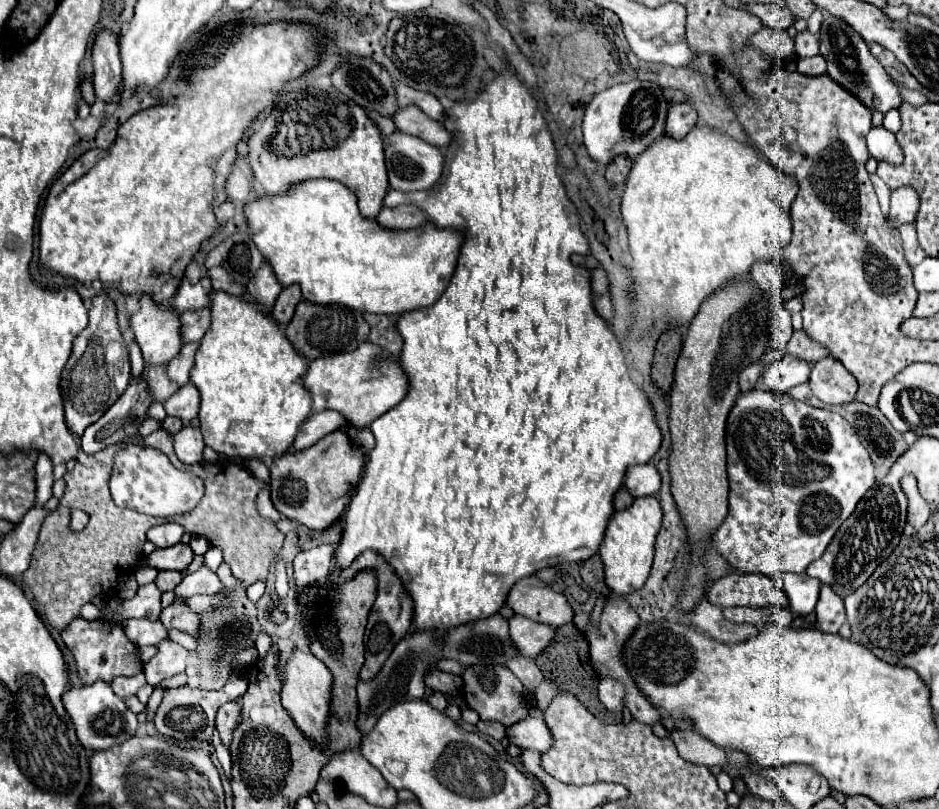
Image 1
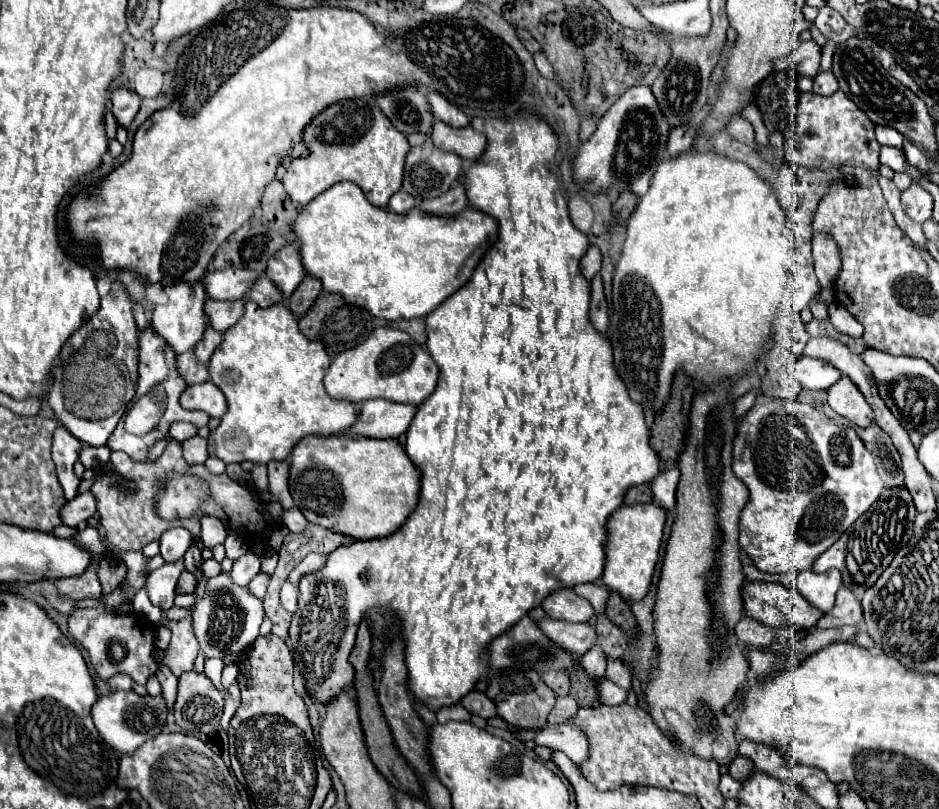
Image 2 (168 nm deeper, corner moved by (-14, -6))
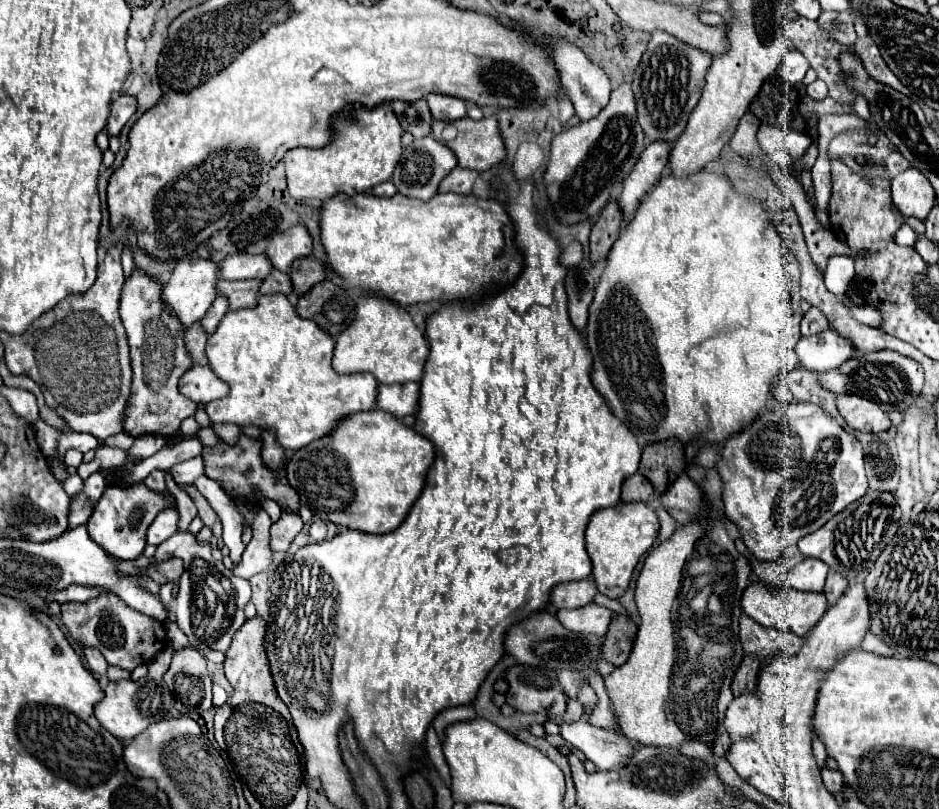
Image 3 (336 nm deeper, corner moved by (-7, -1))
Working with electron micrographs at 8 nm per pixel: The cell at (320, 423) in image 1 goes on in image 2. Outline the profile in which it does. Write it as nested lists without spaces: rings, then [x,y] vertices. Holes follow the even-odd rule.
[[[366,400],[360,404],[360,418],[346,430],[350,436],[398,438],[404,434],[416,414],[414,404],[396,404],[390,400]]]

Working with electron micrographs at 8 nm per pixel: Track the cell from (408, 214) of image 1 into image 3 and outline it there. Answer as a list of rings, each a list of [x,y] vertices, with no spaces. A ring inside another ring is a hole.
[[[455,167],[439,185],[437,193],[461,193],[461,195],[469,195],[471,187],[475,183],[475,179],[479,177],[479,173],[471,171],[471,169],[463,169],[463,167]]]

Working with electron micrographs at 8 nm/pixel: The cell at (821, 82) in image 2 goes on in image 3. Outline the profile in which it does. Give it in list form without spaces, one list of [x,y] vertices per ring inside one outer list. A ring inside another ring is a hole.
[[[817,79],[817,81],[813,81],[811,85],[807,85],[807,95],[809,95],[811,99],[817,99],[817,101],[825,99],[825,97],[827,97],[827,85],[825,85],[825,81]]]

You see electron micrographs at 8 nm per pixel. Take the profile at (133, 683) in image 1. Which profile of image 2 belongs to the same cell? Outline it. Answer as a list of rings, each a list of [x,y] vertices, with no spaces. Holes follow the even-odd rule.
[[[116,674],[116,676],[112,676],[112,678],[108,680],[108,686],[110,686],[112,690],[132,690],[134,682],[132,682],[132,678],[128,678],[126,674]]]

